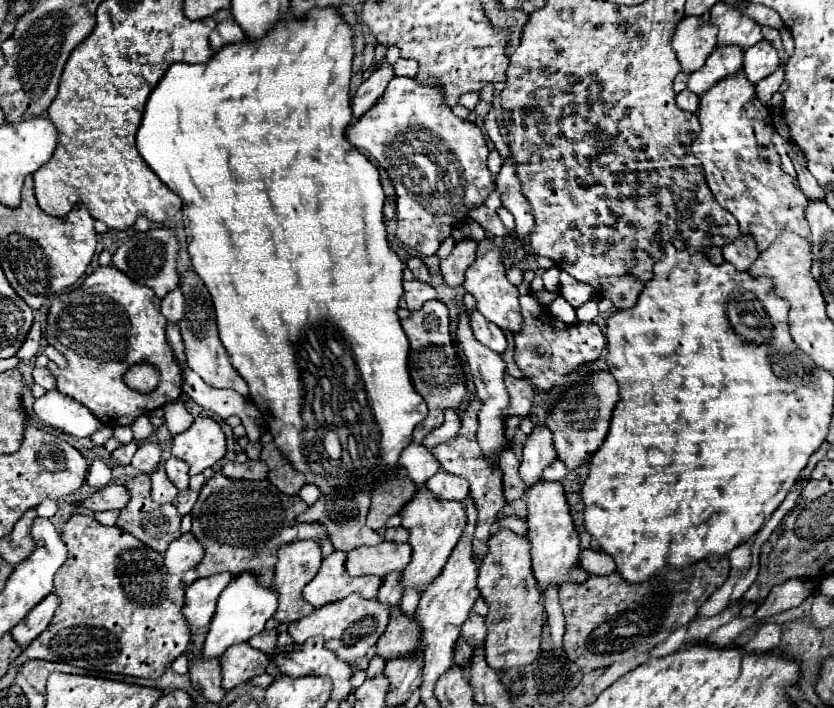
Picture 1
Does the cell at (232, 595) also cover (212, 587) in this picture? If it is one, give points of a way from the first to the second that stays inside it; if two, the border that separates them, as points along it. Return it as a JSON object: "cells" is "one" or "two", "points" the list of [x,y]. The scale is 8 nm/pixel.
{"cells":"two","points":[[207,629],[214,618],[219,596],[235,577]]}

